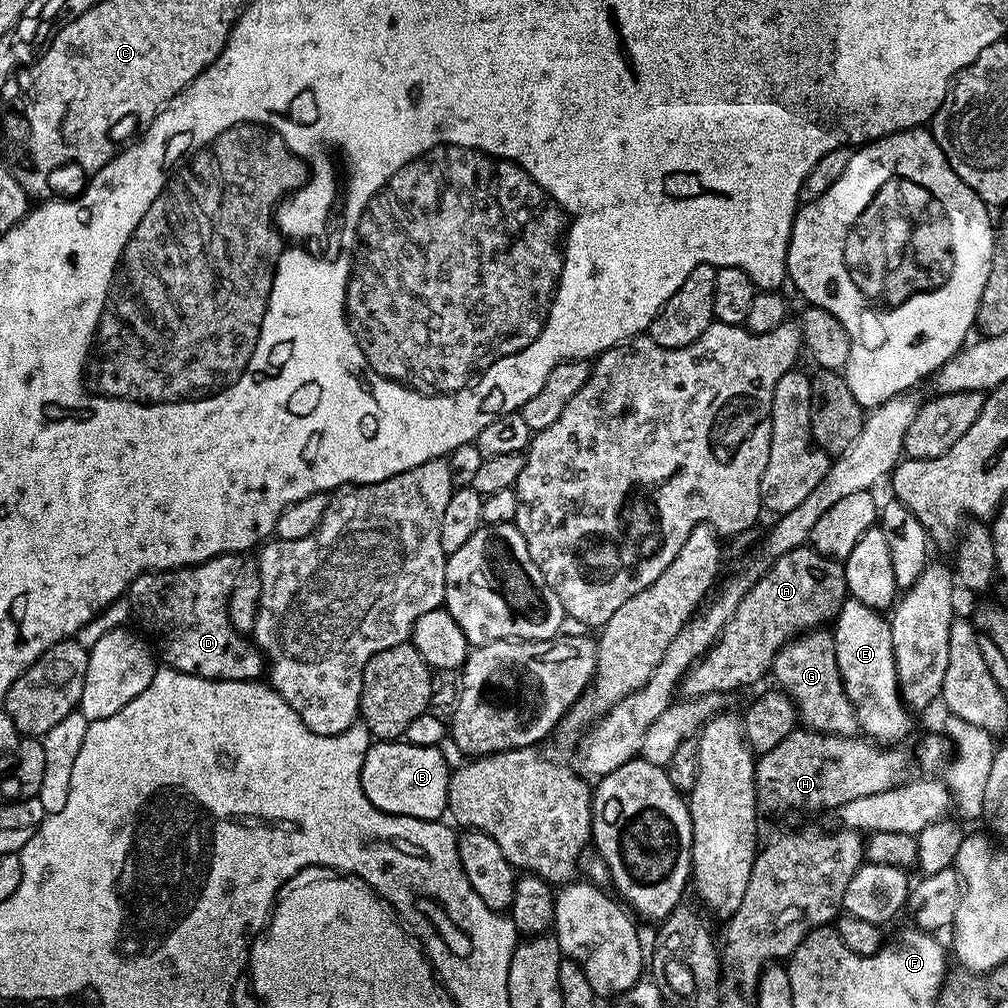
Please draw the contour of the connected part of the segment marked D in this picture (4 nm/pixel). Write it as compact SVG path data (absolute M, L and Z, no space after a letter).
M231 552L215 556L201 564L191 564L188 568L174 568L170 572L144 572L134 578L134 582L128 587L126 601L128 600L137 622L140 623L139 631L147 637L151 647L167 667L203 680L256 682L265 675L265 657L247 635L234 630L228 613L230 594L236 585L241 563L241 557Z

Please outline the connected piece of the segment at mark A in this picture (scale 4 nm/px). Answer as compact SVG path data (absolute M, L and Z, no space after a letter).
M811 546L795 548L771 561L738 604L734 618L726 624L719 640L682 681L685 697L711 692L731 694L756 684L771 669L772 659L783 644L797 636L835 621L848 596L848 583L841 561L818 554Z

